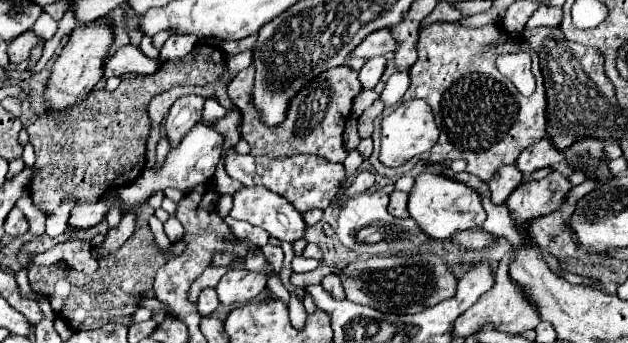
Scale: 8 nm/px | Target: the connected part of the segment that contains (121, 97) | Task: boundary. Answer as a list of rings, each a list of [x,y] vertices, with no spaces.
[[[197,45],[193,53],[185,55],[183,59],[161,63],[159,71],[155,71],[153,75],[123,79],[121,85],[111,93],[105,89],[93,89],[85,101],[81,101],[75,107],[69,107],[67,109],[69,113],[59,113],[51,117],[41,115],[35,123],[27,127],[29,143],[33,145],[37,155],[35,173],[29,185],[33,205],[43,213],[51,213],[61,205],[61,199],[65,195],[75,195],[77,203],[97,203],[107,191],[127,185],[129,181],[135,181],[145,169],[145,143],[149,137],[149,115],[147,115],[149,101],[155,95],[165,93],[179,85],[207,85],[211,81],[217,81],[223,71],[225,71],[223,51],[211,45]]]

